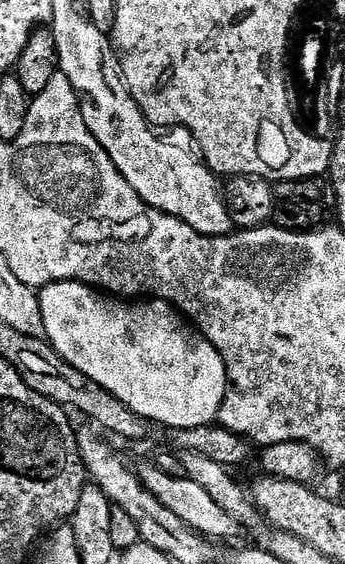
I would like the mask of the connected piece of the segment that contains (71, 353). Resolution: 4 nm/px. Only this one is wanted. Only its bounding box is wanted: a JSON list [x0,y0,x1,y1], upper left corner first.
[38,281,227,431]

